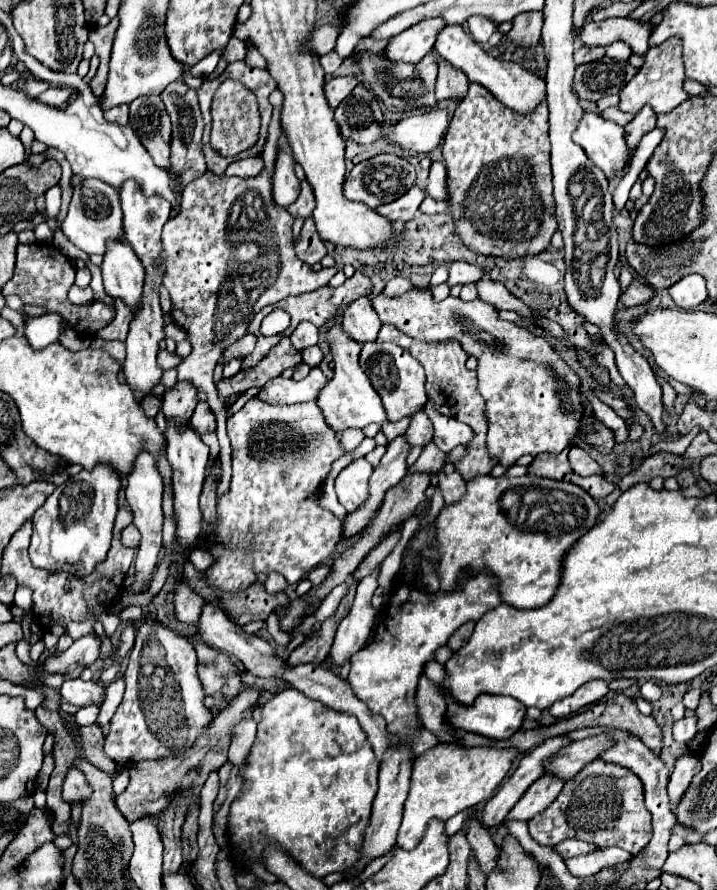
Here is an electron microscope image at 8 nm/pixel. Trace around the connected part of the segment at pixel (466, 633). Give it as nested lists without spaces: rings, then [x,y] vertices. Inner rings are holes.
[[[469,622],[469,624],[463,624],[461,628],[457,628],[457,632],[453,632],[453,636],[449,638],[447,646],[449,646],[453,652],[455,652],[457,648],[461,648],[461,646],[469,640],[469,636],[471,636],[473,628],[475,628],[475,622]]]

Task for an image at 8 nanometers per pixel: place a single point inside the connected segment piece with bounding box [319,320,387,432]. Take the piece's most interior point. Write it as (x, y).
(348, 401)

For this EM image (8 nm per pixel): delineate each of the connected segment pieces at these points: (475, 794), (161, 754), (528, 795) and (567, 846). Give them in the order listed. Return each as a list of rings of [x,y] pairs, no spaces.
[[[439,744],[425,756],[417,758],[413,764],[411,790],[403,806],[403,820],[397,834],[397,846],[403,850],[413,850],[417,840],[425,834],[429,820],[449,820],[457,812],[463,812],[495,794],[501,780],[511,768],[513,758],[519,752],[513,748],[465,748],[465,746],[445,746]]]
[[[143,614],[135,646],[127,658],[127,690],[111,718],[105,754],[125,762],[177,756],[177,748],[191,748],[193,740],[211,724],[213,716],[203,706],[203,686],[197,678],[197,656],[193,644],[177,632],[161,626],[151,614]]]
[[[541,776],[539,780],[535,780],[527,792],[521,796],[521,800],[515,804],[515,808],[511,808],[509,818],[507,820],[531,820],[535,814],[539,814],[541,810],[545,810],[561,792],[563,788],[563,780],[549,776]]]
[[[565,840],[565,842],[557,844],[555,850],[557,850],[563,858],[569,858],[569,856],[579,856],[579,854],[595,852],[597,848],[595,848],[595,846],[589,846],[589,844],[583,844],[583,842],[579,842],[579,840]]]

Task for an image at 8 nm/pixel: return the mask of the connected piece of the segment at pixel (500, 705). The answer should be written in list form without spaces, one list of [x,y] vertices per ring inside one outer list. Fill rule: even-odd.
[[[445,694],[449,704],[449,720],[455,728],[481,734],[493,740],[511,738],[525,720],[525,706],[509,696],[479,696],[473,706],[455,704]]]

